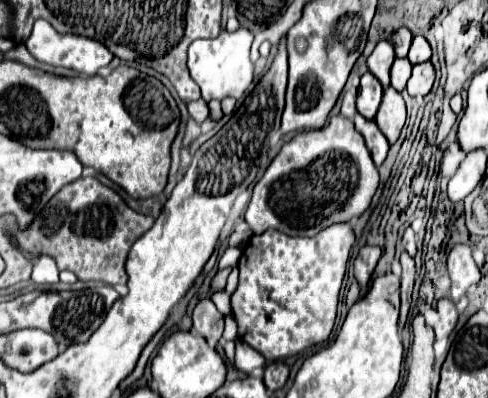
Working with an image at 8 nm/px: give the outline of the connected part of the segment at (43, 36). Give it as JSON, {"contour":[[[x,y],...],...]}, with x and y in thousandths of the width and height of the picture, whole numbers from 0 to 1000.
{"contour":[[[80,45],[68,65],[68,80],[64,80],[64,95],[51,106],[55,126],[80,151],[80,156],[92,156],[92,161],[105,161],[105,166],[129,166],[129,171],[145,171],[154,181],[166,181],[166,186],[178,186],[178,191],[195,191],[203,171],[219,166],[227,151],[232,151],[232,136],[203,106],[195,101],[178,101],[174,90],[154,90],[154,85],[121,85],[96,50]]]}

